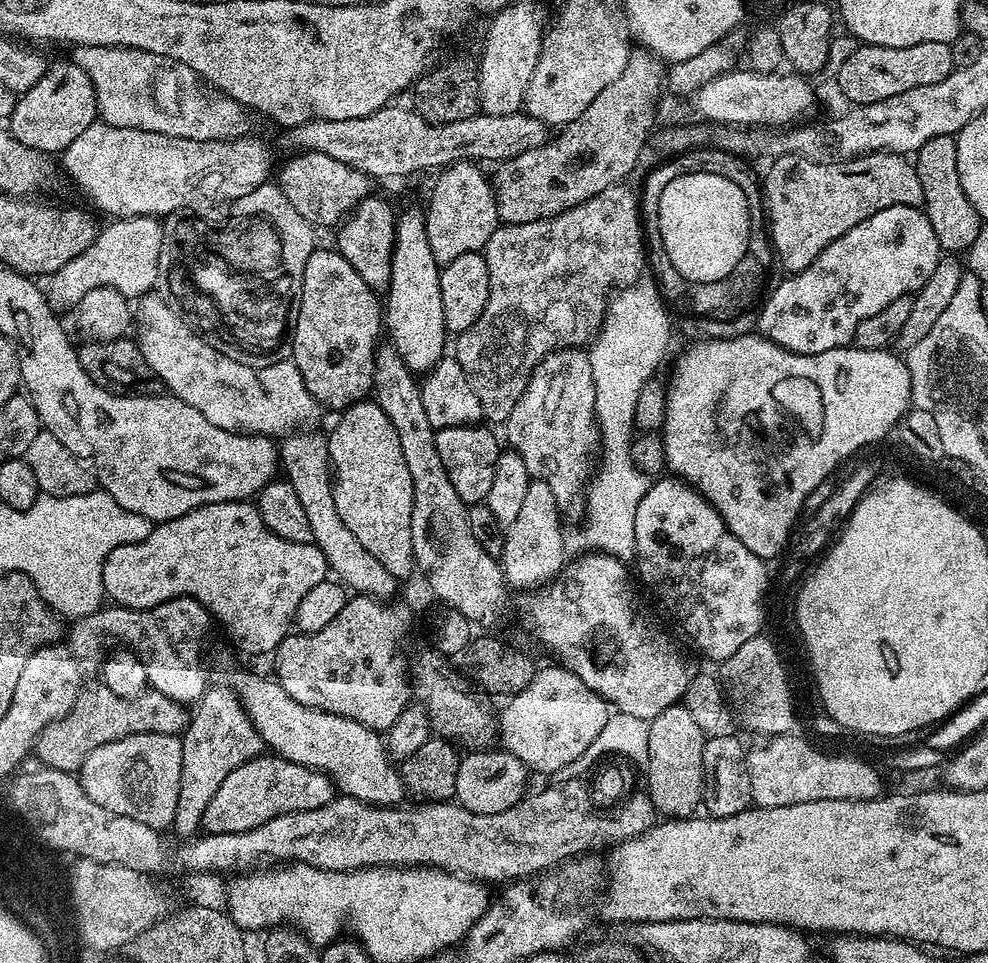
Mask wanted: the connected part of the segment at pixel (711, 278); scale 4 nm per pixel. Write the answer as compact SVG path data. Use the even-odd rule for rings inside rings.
M682 174L662 190L662 202L658 202L658 230L662 234L662 246L666 246L666 254L670 254L670 262L674 262L674 270L682 274L682 278L690 278L690 282L709 284L726 278L749 255L748 239L752 236L754 221L746 206L746 197L730 178L722 178L722 174Z

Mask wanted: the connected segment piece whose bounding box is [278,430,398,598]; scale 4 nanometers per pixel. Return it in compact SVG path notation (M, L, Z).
M300 430L295 434L283 437L279 441L278 451L283 471L288 471L285 472L286 478L298 493L302 507L306 509L310 526L314 529L314 543L322 550L329 569L338 577L339 583L347 586L353 593L377 598L395 597L392 595L396 592L398 577L390 574L390 570L386 570L386 566L382 566L382 562L378 562L378 558L374 558L374 554L370 554L370 550L366 550L366 546L362 546L362 542L358 542L358 538L354 538L354 534L350 534L350 530L346 530L346 522L342 522L342 518L338 518L338 506L334 506L334 494L332 493L334 473L328 458L328 442L323 435L311 436L310 433L311 431L308 430Z

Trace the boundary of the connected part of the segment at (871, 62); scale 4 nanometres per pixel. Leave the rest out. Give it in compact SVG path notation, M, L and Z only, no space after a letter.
M918 42L918 46L902 46L887 48L877 44L860 44L842 62L842 66L834 73L834 80L840 92L849 101L849 105L882 102L882 98L894 98L894 94L903 94L906 90L914 90L914 86L930 86L934 82L942 82L954 67L952 61L952 44L942 42Z

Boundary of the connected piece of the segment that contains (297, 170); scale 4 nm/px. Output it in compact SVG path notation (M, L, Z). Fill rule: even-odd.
M299 151L292 156L294 157L288 159L281 170L279 167L278 185L295 210L316 228L337 227L373 191L374 182L371 177L347 167L329 155L318 154L316 151Z

